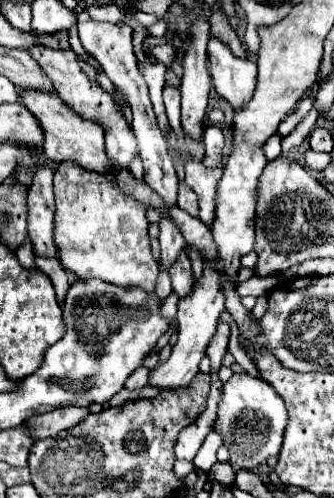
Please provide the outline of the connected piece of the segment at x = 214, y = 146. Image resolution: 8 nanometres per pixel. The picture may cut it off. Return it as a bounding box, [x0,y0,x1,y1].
[202,127,223,167]

